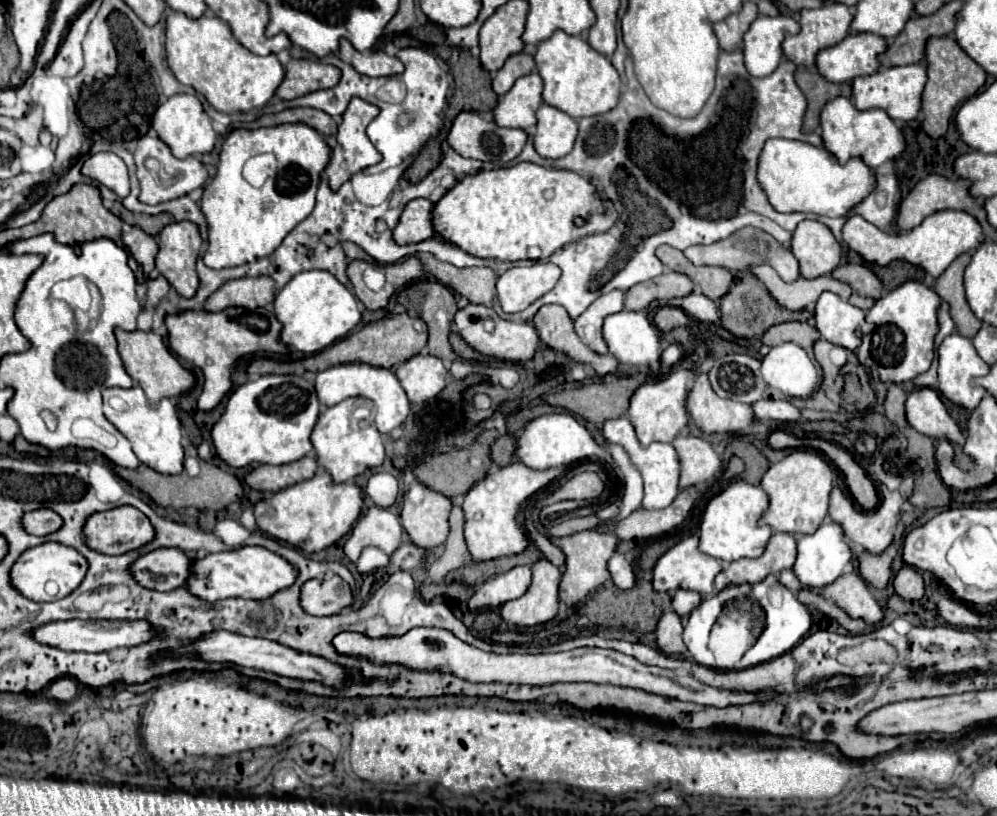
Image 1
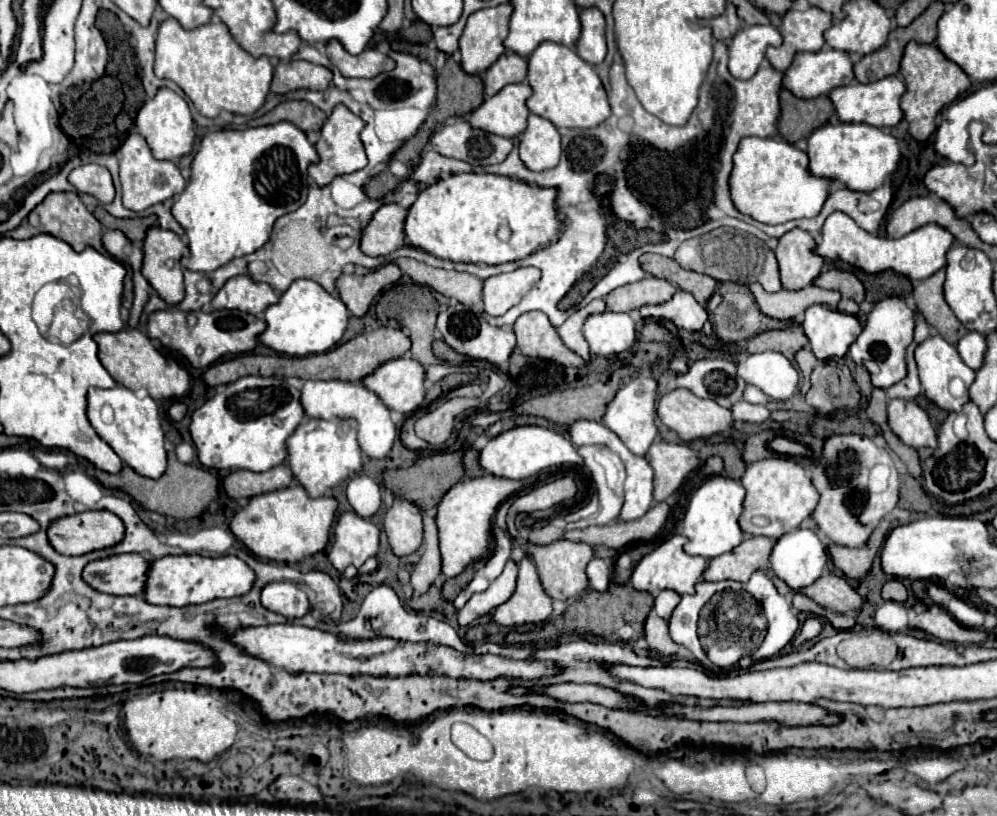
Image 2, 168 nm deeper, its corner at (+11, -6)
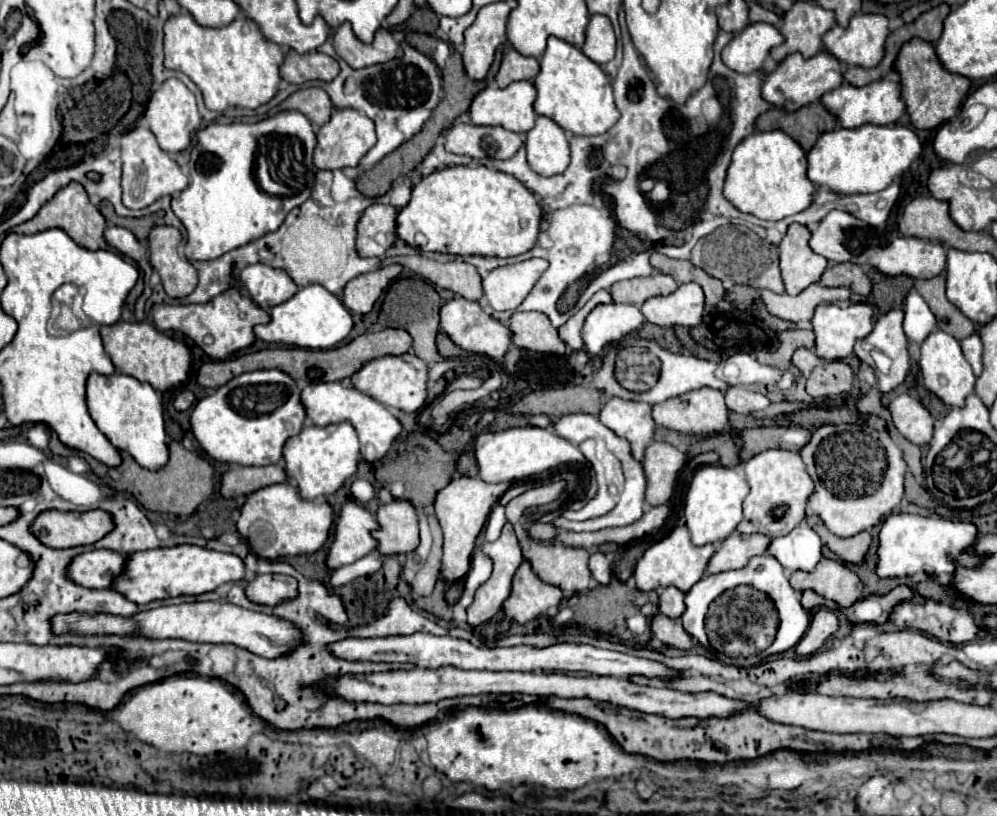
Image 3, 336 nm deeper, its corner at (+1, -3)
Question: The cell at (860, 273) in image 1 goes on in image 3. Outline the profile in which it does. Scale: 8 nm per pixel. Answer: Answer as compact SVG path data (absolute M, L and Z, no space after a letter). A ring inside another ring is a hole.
M839 263L829 267L821 279L819 285L825 287L849 287L851 291L867 297L871 293L871 281L869 277L863 273L863 269L859 265L853 263Z

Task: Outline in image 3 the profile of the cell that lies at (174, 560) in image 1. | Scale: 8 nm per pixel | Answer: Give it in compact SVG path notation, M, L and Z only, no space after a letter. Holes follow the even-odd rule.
M93 549L73 557L67 577L77 585L91 589L107 589L113 579L123 571L125 557L109 549Z

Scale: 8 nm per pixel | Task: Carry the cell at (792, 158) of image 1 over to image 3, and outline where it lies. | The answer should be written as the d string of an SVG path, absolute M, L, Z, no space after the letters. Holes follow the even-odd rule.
M765 131L751 133L733 151L731 165L725 175L723 197L741 213L751 213L759 219L779 221L807 209L813 201L813 183L805 175L805 151L787 133Z

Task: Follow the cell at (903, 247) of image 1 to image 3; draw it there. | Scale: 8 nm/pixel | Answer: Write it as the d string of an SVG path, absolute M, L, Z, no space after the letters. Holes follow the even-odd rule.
M837 209L827 213L819 221L817 229L811 231L809 239L809 247L833 263L851 261L857 265L871 265L885 275L909 275L913 279L937 277L945 269L945 259L947 259L943 245L925 239L915 239L915 243L917 245L913 245L911 249L911 241L907 237L897 237L879 227L865 225L863 221L857 221L853 215Z

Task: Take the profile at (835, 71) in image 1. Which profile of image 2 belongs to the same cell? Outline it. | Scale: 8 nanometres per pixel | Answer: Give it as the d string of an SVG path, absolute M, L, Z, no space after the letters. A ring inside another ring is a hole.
M821 48L817 52L799 52L783 78L783 86L799 98L815 98L821 94L829 94L833 88L847 86L851 82L855 82L853 58L849 52L841 52L835 48Z

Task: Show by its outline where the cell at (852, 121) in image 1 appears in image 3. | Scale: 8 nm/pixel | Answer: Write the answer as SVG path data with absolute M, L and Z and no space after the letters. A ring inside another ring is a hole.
M863 125L857 129L837 127L835 131L823 133L817 145L807 153L807 177L819 187L827 187L833 193L877 193L885 189L897 175L909 169L909 165L921 155L921 141L909 127L903 125Z

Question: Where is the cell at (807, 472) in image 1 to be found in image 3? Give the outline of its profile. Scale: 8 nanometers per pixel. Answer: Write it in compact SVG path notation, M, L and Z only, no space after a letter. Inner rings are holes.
M767 449L745 463L745 473L751 491L743 501L743 521L737 525L739 533L763 533L773 539L787 535L803 521L807 499L815 485L805 471L799 452Z

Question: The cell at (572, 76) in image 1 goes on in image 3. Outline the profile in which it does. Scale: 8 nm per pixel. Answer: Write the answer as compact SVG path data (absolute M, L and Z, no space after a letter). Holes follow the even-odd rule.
M557 37L547 41L547 49L541 59L541 71L533 83L537 89L537 99L533 103L535 113L553 119L565 131L575 135L603 135L619 119L609 77L579 47Z

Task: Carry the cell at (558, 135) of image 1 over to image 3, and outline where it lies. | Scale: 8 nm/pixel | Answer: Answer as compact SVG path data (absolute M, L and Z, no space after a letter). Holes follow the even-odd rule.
M537 117L535 127L527 133L525 149L529 167L543 177L563 173L569 165L569 143L565 131L549 117Z

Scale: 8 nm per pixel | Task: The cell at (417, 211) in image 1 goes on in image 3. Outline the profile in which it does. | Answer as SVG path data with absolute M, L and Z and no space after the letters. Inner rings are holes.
M369 205L357 223L355 249L359 257L381 257L397 239L397 209L391 205Z

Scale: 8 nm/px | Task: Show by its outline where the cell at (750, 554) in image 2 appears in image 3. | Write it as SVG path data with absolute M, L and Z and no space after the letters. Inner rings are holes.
M731 533L709 559L705 573L723 573L731 569L741 569L749 563L751 557L763 555L769 547L769 541L771 539L765 535Z

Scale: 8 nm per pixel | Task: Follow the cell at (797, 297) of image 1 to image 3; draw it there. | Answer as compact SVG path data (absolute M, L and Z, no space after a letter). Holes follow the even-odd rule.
M819 283L809 285L805 291L799 295L791 297L787 293L773 293L773 291L761 291L761 299L767 307L767 311L775 317L781 317L785 321L809 321L813 317L813 311L817 305L823 303L839 303L839 301L849 301L851 291L847 287L821 287Z

